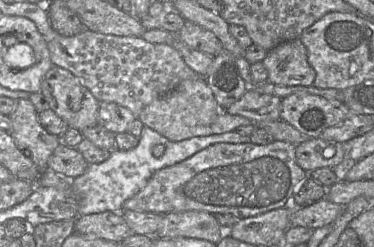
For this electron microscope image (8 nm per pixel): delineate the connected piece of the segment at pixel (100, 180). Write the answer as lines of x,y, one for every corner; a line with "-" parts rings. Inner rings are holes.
144,125
135,148
130,150
116,148
105,161
98,164
89,164
82,175
70,180
72,193
76,196
78,202
78,214
79,216
85,216
105,211
122,212
125,201
142,190
156,171
184,161
213,144
242,144
249,142
250,137
240,136
235,131
173,142
-
159,144
165,146
165,151
161,157
154,157
152,149

